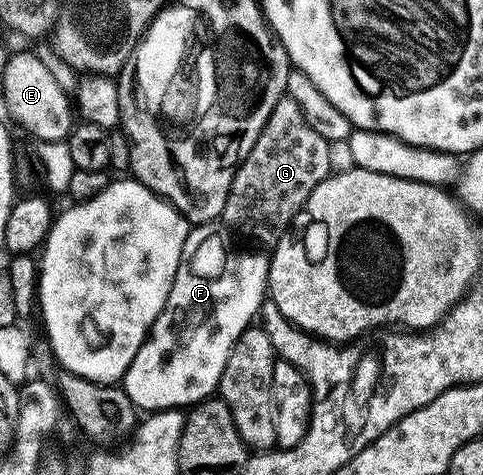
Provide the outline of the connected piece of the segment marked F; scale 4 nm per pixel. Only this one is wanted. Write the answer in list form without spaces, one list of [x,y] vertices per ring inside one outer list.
[[[206,221],[197,223],[190,228],[185,246],[183,247],[183,255],[179,267],[175,271],[175,279],[171,283],[171,291],[167,295],[167,303],[163,307],[163,311],[155,319],[155,323],[149,328],[149,335],[139,347],[139,351],[135,355],[135,359],[129,365],[129,370],[125,372],[123,378],[123,388],[125,393],[133,404],[141,411],[160,411],[162,409],[181,409],[182,407],[192,407],[199,401],[212,398],[218,392],[221,384],[221,376],[223,375],[223,367],[227,367],[227,359],[231,355],[231,347],[235,347],[235,343],[239,339],[239,335],[243,335],[245,329],[250,328],[249,321],[258,316],[262,305],[267,300],[267,290],[269,287],[269,257],[261,253],[240,253],[237,249],[229,246],[230,234],[227,232],[224,224],[217,221]]]

